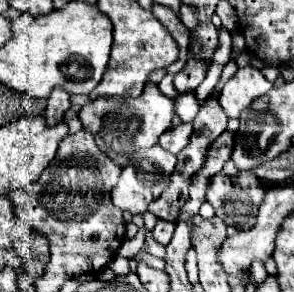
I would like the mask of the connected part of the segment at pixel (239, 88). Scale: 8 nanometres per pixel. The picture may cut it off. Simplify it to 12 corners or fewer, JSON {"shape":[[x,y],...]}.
{"shape":[[239,67],[219,103],[239,117],[273,83],[255,67]]}

